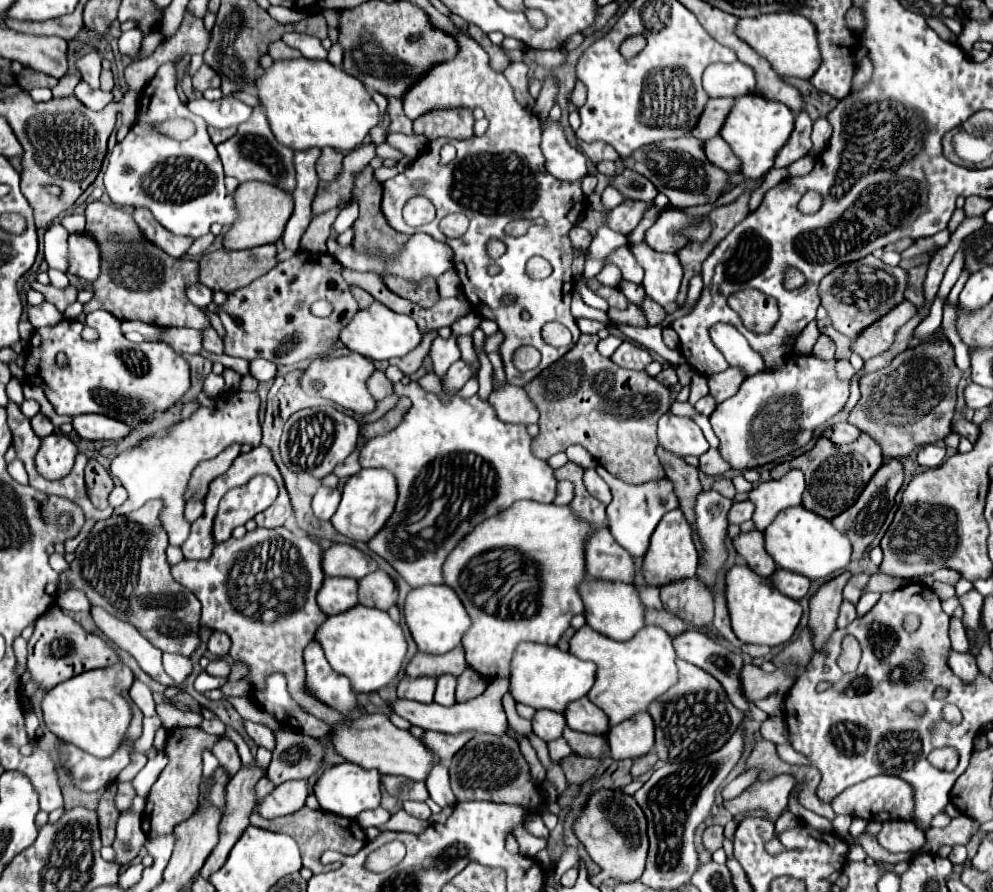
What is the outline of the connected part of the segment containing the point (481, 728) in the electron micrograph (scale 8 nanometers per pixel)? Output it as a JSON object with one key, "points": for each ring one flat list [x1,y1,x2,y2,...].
{"points":[[497,678,489,684,489,688,477,696,477,698,471,698,463,704,453,704,453,706,441,706,441,704,419,704,419,702,413,702,413,700,393,700,389,704,391,712,409,720,413,726,419,726,423,730,435,730,435,732,447,732,447,734,459,734,463,730,477,730,477,732,485,732,485,734,503,734,505,728,507,728,507,718,505,718,505,710,501,706,501,696,509,690,509,680,507,678]]}

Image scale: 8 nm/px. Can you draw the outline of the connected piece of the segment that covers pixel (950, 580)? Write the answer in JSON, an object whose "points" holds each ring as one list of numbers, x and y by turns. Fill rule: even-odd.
{"points":[[941,568,941,570,933,572,935,582,945,582,945,584,951,584,951,586,955,586,959,582,959,578,961,576,955,570,947,570,947,568]]}

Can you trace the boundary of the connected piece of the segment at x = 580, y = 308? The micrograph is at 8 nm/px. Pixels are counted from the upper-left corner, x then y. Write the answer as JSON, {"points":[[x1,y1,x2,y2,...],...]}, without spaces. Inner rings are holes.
{"points":[[575,292,573,294,573,304,571,304,573,308,573,316,575,318,591,318,591,320,599,320,599,322,603,322,607,328,611,328,611,320,609,320,609,316,605,314,605,312,599,312,599,310,595,310,595,308,591,308,591,306,587,306,585,302,583,302,583,298]]}

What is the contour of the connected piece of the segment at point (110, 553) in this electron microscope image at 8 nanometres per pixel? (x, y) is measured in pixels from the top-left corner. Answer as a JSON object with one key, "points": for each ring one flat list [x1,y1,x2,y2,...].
{"points":[[153,500,129,516,113,514,111,518,97,522,73,552,69,568,59,574,57,592,81,590,91,604,133,624,161,652,191,656,201,644,201,604,187,588,175,582,169,572,165,560,167,534,161,530,157,518,161,508,163,504]]}

